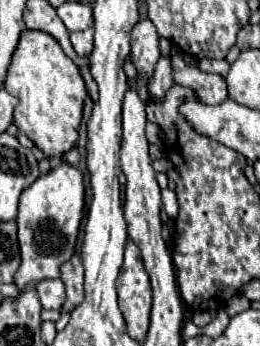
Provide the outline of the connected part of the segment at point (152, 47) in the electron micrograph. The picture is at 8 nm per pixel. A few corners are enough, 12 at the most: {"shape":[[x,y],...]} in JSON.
{"shape":[[149,19],[131,31],[127,87],[147,87],[159,59],[159,35]]}

